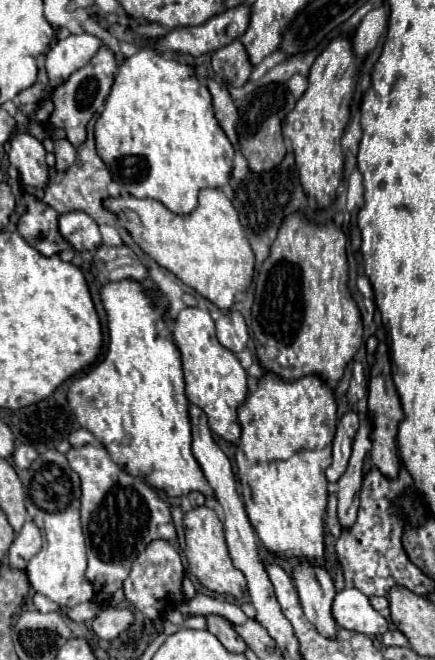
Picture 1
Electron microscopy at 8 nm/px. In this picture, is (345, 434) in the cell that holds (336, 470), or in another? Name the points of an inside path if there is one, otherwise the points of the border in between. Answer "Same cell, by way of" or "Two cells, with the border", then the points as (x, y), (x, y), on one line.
Same cell, by way of (337, 444)

